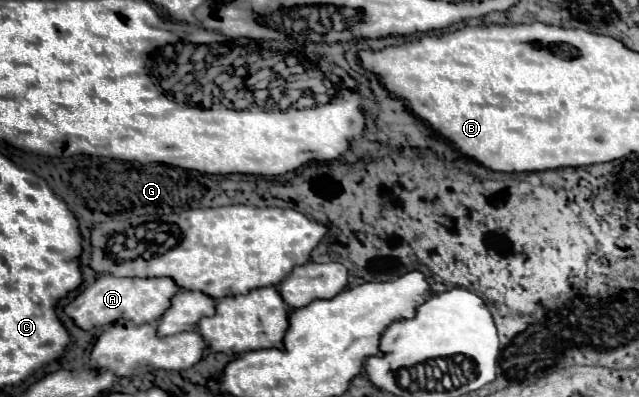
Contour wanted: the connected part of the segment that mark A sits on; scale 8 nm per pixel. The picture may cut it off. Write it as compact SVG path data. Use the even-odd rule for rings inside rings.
M99 275L97 281L89 287L85 287L69 305L65 305L63 311L83 331L91 331L91 329L105 327L105 325L119 323L119 321L133 321L135 325L155 323L161 317L161 313L169 307L169 301L177 291L179 291L179 287L169 277L119 279L119 277L111 277L111 275Z

